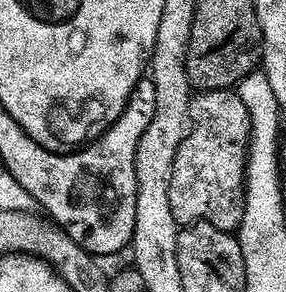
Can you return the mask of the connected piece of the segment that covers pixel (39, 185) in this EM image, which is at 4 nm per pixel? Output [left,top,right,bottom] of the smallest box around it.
[21,79,157,256]

